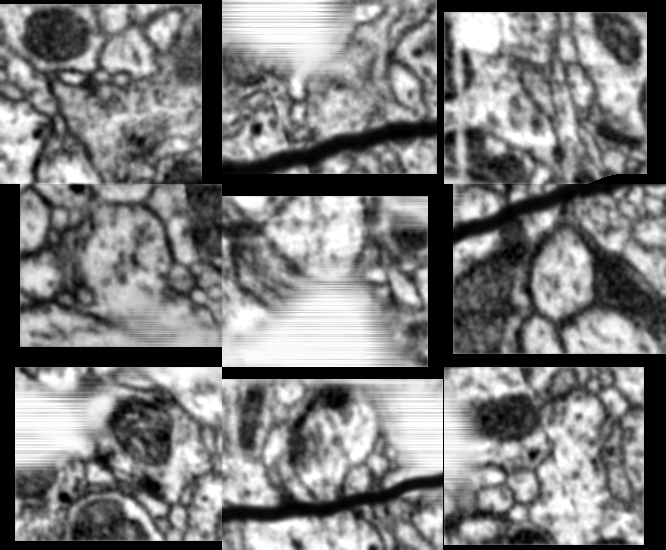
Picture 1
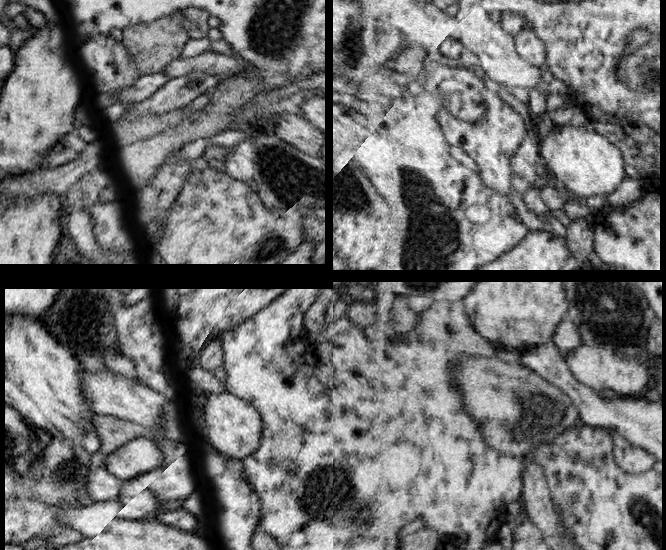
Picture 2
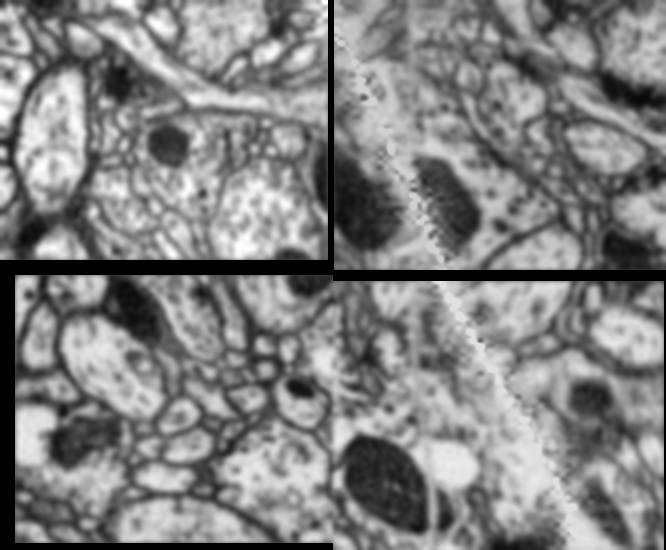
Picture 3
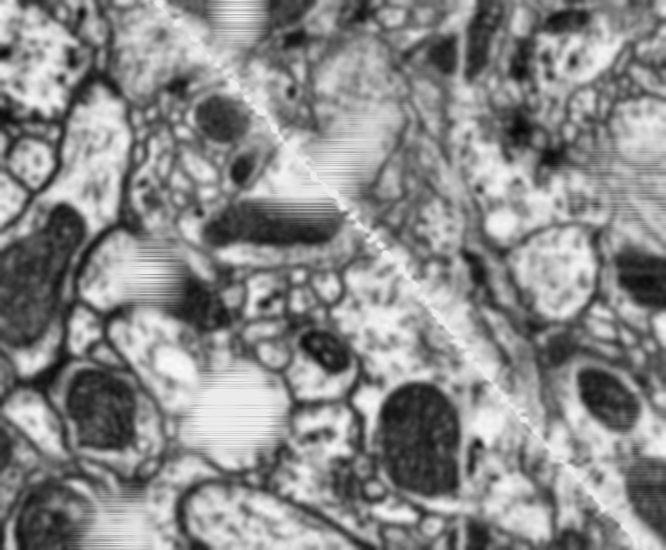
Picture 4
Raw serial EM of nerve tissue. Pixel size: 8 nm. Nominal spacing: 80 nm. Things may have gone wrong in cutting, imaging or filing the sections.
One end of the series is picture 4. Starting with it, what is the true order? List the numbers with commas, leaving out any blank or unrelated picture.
4, 1, 3, 2

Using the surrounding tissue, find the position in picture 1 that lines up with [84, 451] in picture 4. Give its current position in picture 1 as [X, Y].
[131, 469]

